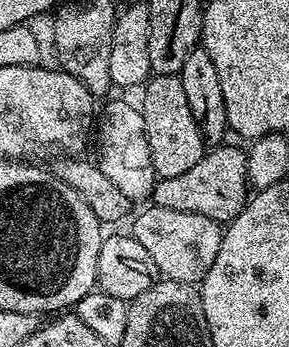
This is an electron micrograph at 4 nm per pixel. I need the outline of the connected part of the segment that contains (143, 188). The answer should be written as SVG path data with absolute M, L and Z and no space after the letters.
M113 100L107 103L102 112L100 109L98 113L95 138L99 140L97 146L99 154L99 158L97 157L98 168L102 170L113 186L118 187L123 194L127 195L131 202L143 199L146 201L152 195L157 175L151 162L150 143L147 142L146 127L143 126L143 116L140 109L134 103L131 105L123 100Z

